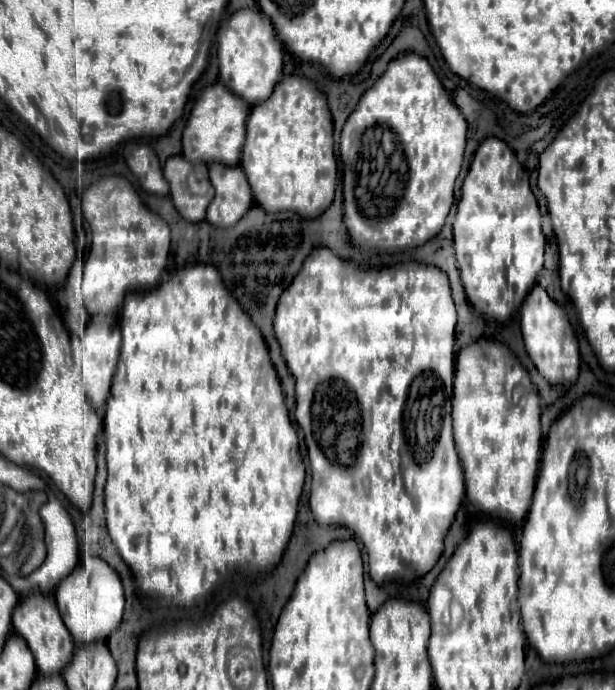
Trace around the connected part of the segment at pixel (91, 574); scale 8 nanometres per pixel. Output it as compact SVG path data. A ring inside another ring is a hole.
M79 561L77 567L57 585L55 601L75 641L105 641L117 629L123 617L123 583L119 573L107 561Z

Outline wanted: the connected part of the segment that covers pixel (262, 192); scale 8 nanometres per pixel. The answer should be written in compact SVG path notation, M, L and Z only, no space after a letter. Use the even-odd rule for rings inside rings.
M289 75L275 85L269 99L251 107L241 167L263 209L289 209L303 217L317 217L329 207L337 183L333 117L325 93L311 79Z

